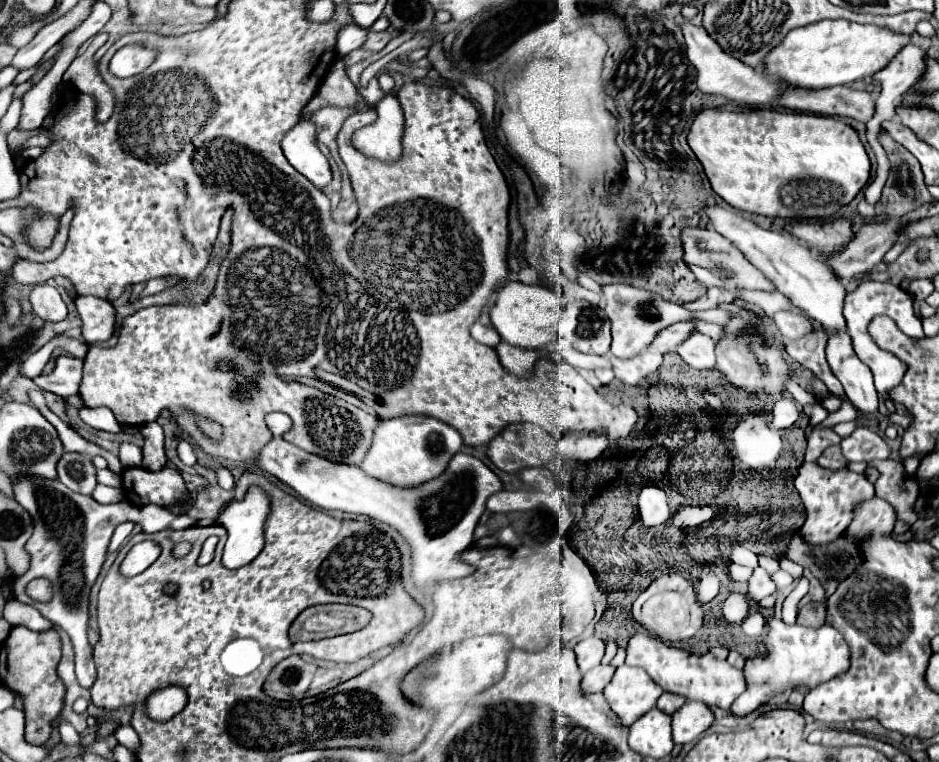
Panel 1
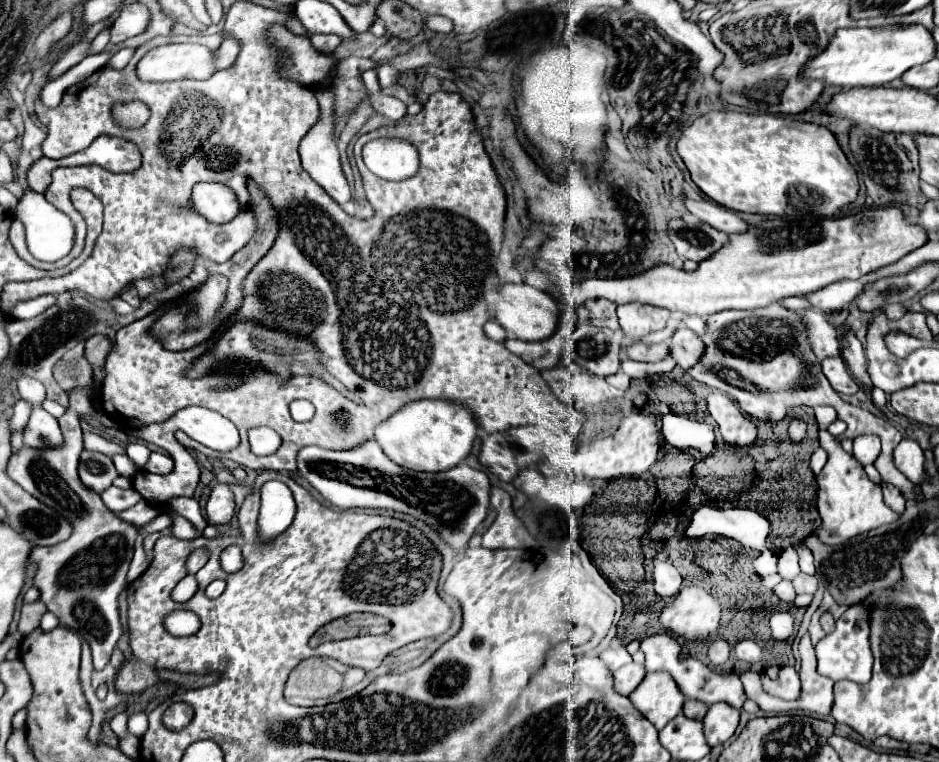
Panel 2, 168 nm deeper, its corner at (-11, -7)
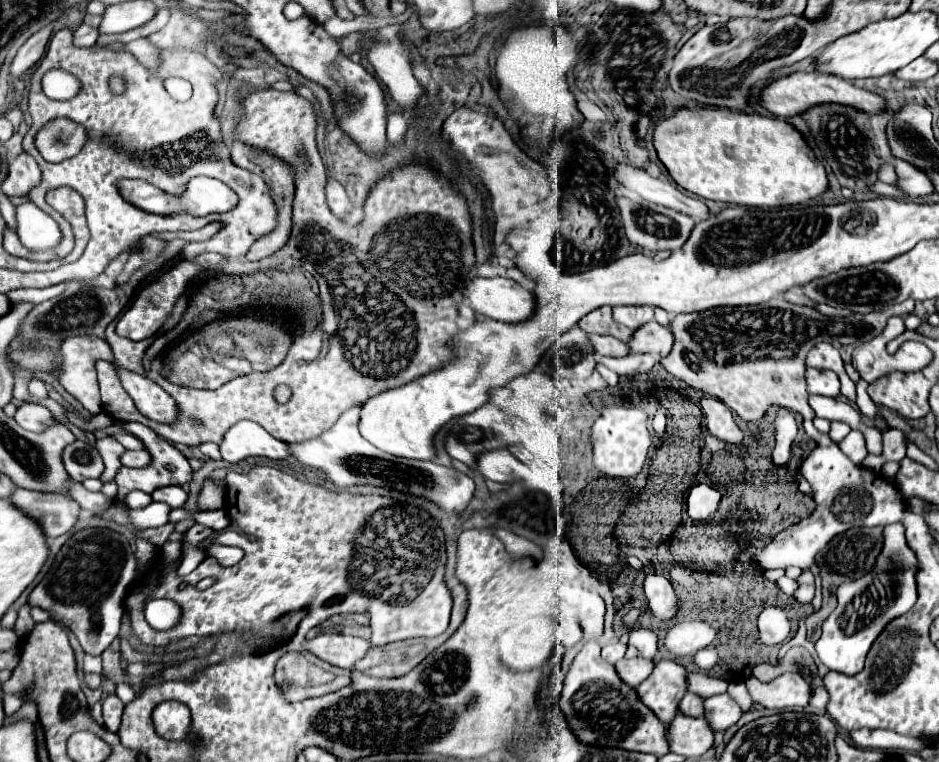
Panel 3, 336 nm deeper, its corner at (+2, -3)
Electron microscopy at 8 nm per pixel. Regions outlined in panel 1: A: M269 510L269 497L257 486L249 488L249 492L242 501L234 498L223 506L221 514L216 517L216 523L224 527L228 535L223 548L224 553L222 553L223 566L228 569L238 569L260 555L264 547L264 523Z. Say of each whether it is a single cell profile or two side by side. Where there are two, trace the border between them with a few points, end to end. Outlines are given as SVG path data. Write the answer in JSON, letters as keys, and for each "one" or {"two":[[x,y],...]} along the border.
{"A":"one"}

